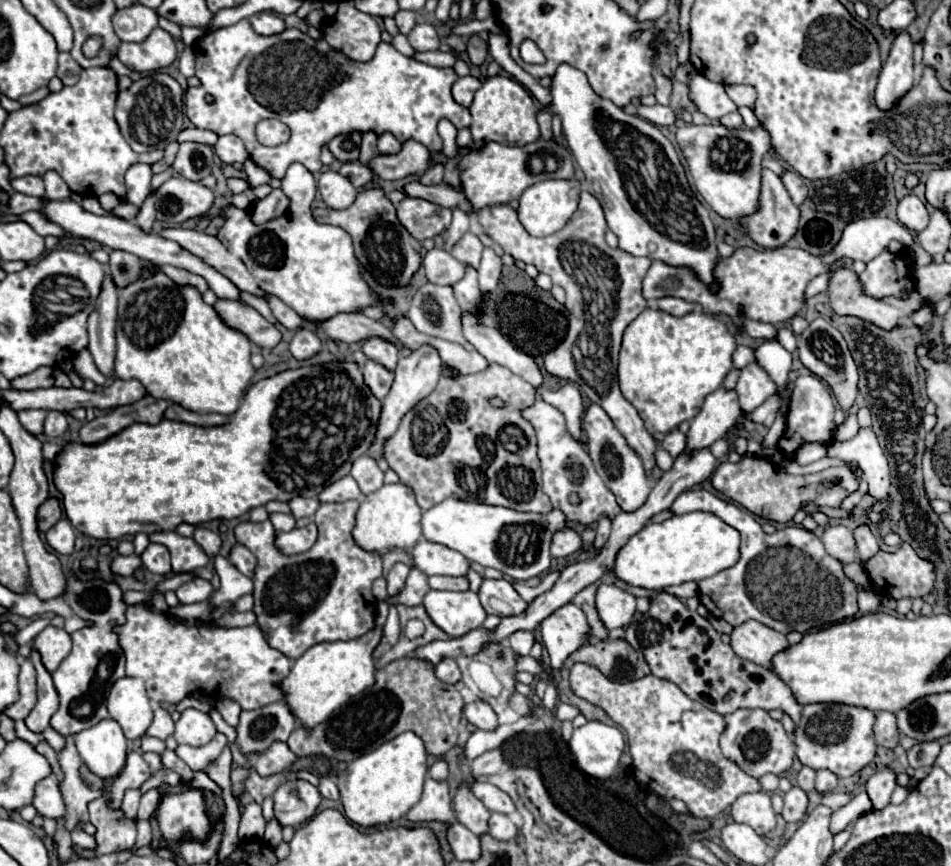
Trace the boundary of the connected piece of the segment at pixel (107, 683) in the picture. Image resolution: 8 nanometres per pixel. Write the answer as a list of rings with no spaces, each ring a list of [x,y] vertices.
[[[76,577],[68,579],[64,601],[70,609],[82,617],[90,619],[94,625],[72,633],[72,651],[52,673],[54,687],[60,695],[60,707],[50,719],[50,727],[62,737],[74,737],[82,729],[92,727],[94,723],[108,717],[106,697],[114,681],[124,677],[124,651],[118,645],[118,635],[112,631],[114,625],[124,623],[126,605],[122,601],[122,591],[114,581],[102,581],[94,577],[90,581],[80,581]]]

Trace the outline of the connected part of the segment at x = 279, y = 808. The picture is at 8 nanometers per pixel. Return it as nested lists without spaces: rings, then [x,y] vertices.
[[[290,779],[276,789],[272,799],[274,799],[276,821],[282,827],[286,827],[286,825],[298,827],[316,813],[322,797],[320,797],[318,789],[314,785],[310,785],[308,781]]]

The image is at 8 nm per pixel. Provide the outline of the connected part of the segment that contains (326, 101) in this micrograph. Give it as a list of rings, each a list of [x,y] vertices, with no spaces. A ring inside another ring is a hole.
[[[248,19],[238,21],[236,25],[216,29],[202,37],[196,45],[196,77],[200,79],[198,87],[188,87],[184,93],[184,105],[188,119],[198,129],[208,129],[218,135],[236,135],[244,141],[250,159],[266,169],[272,177],[282,179],[286,169],[292,163],[302,163],[310,173],[322,169],[320,151],[332,137],[342,133],[366,133],[372,131],[376,135],[392,133],[400,143],[414,139],[426,145],[432,153],[442,151],[442,139],[436,131],[436,123],[440,119],[448,119],[454,123],[456,129],[470,127],[472,117],[468,107],[458,105],[452,99],[452,83],[458,79],[454,67],[432,67],[426,63],[416,61],[414,57],[406,57],[398,53],[390,43],[380,43],[376,55],[366,61],[352,61],[342,51],[332,49],[324,39],[312,39],[308,33],[298,29],[286,29],[280,35],[262,37],[256,35],[250,27]],[[262,119],[278,119],[288,125],[290,139],[278,147],[264,147],[258,143],[254,127]]]

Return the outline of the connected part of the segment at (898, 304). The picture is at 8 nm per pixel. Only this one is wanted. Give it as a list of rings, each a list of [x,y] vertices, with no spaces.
[[[850,267],[840,269],[840,271],[834,271],[834,275],[830,279],[830,285],[828,285],[828,295],[830,295],[830,305],[832,305],[832,309],[838,315],[856,315],[856,317],[868,319],[870,323],[876,323],[878,327],[884,327],[884,329],[896,327],[898,325],[898,319],[908,317],[912,311],[916,311],[916,307],[922,307],[924,305],[924,299],[922,299],[922,295],[916,289],[902,291],[900,297],[874,299],[874,297],[866,295],[864,289],[862,289],[862,283],[858,279],[858,275]]]

